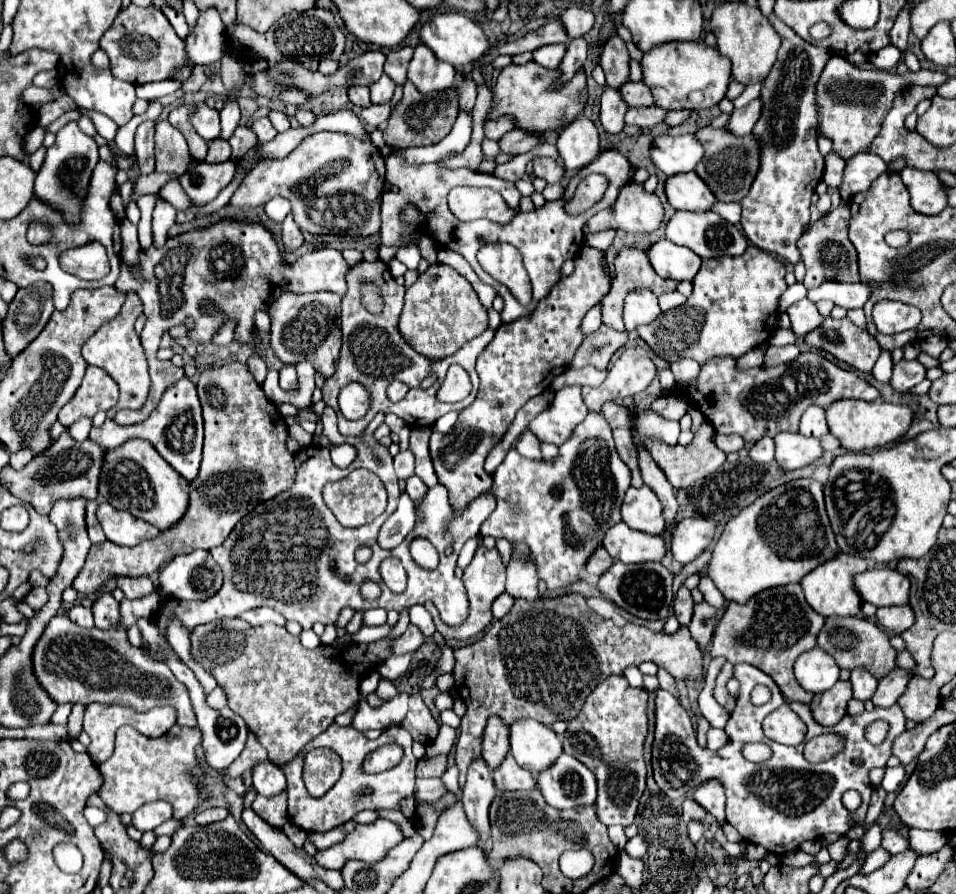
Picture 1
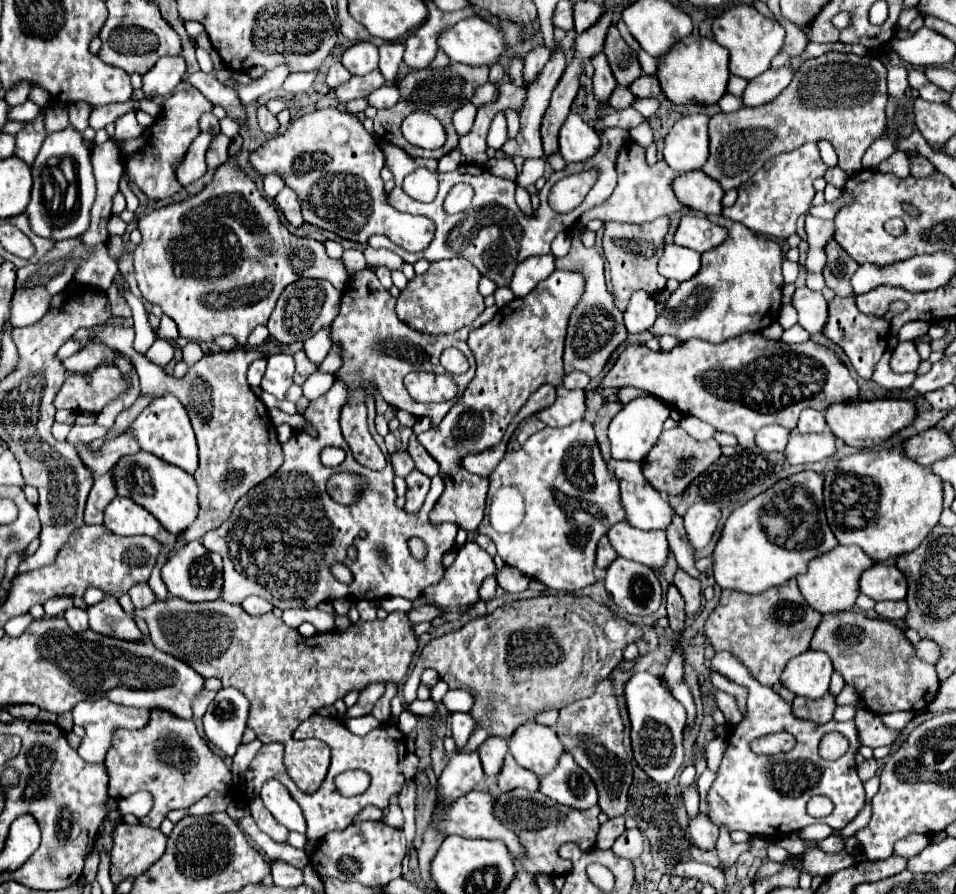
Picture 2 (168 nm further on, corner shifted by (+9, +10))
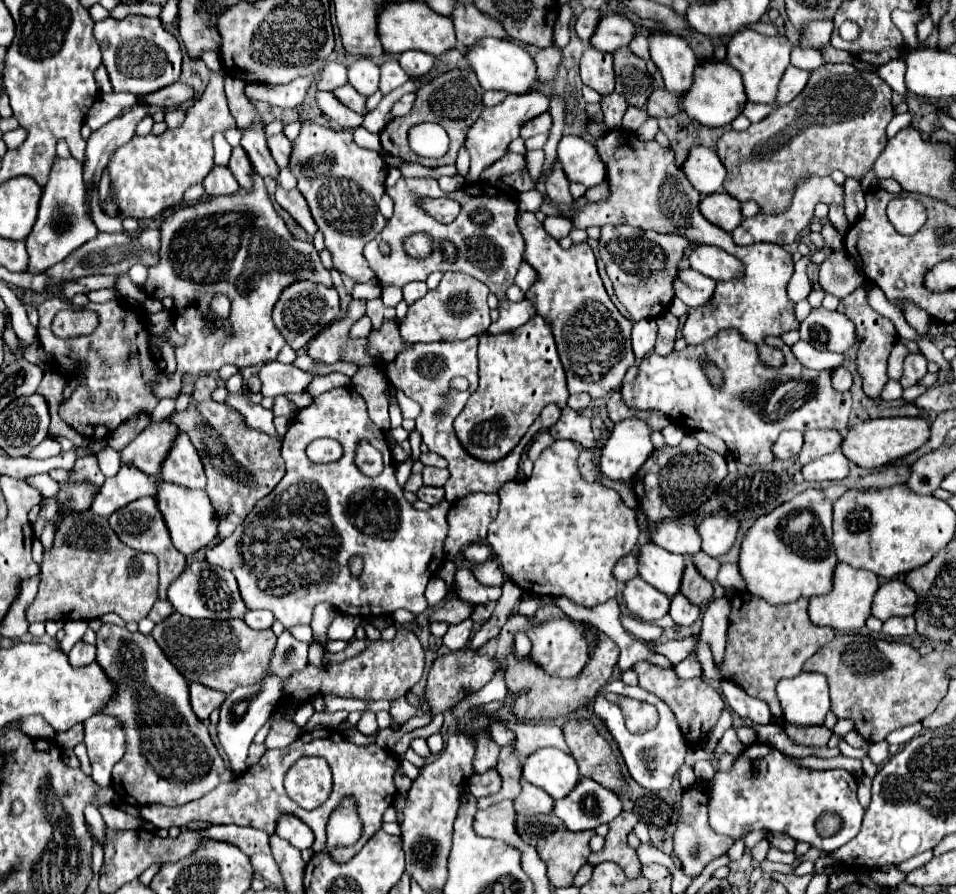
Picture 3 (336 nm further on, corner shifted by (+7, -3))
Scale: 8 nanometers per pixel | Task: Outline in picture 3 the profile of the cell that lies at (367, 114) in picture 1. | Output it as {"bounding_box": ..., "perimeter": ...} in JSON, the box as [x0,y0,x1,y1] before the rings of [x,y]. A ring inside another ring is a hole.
{"bounding_box":[390,94,416,116],"perimeter":[[[404,94],[394,106],[392,106],[392,110],[390,110],[390,114],[392,116],[404,116],[404,114],[408,114],[410,112],[410,108],[412,108],[412,104],[414,104],[414,98],[416,98],[416,94]]]}

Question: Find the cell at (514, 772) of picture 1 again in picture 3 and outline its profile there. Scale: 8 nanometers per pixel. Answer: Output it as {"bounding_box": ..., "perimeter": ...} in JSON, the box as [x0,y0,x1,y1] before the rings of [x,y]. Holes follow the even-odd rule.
{"bounding_box":[514,780,554,814],"perimeter":[[[522,780],[522,792],[514,798],[514,808],[518,814],[550,814],[554,800],[538,786]]]}

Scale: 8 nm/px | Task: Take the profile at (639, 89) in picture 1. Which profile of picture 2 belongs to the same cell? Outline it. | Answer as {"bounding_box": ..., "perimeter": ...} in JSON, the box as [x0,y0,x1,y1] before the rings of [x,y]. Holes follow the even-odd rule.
{"bounding_box":[630,75,662,99],"perimeter":[[[642,75],[638,81],[634,81],[634,85],[630,85],[630,91],[636,97],[654,97],[658,99],[662,95],[662,87],[656,75]]]}

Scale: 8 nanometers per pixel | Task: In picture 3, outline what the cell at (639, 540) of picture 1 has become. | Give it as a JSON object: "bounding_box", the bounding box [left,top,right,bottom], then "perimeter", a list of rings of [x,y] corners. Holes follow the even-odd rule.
{"bounding_box":[636,542,684,596],"perimeter":[[[648,542],[640,548],[636,558],[638,558],[638,574],[642,580],[646,580],[650,586],[668,596],[680,592],[684,556],[672,554]]]}

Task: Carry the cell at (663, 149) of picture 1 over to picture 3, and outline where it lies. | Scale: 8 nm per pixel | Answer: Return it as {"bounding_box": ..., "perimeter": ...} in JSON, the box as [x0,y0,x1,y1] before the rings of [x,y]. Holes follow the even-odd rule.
{"bounding_box":[682,144,726,196],"perimeter":[[[702,144],[692,146],[688,158],[682,164],[682,170],[702,196],[722,190],[726,168],[712,148],[706,148]]]}

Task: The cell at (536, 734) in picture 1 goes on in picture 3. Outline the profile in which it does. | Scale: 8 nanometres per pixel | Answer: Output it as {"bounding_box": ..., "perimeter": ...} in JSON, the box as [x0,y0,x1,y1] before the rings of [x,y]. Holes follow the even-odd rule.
{"bounding_box":[522,748,580,800],"perimeter":[[[556,748],[536,750],[522,762],[522,776],[548,792],[554,800],[564,798],[580,780],[576,760]]]}

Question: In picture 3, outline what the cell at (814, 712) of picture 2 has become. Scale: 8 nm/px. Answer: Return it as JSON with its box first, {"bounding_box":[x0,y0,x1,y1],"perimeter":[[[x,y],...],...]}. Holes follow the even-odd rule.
{"bounding_box":[784,726,832,746],"perimeter":[[[784,726],[786,734],[796,742],[796,744],[806,744],[806,746],[826,746],[826,742],[832,736],[832,730],[826,726]]]}

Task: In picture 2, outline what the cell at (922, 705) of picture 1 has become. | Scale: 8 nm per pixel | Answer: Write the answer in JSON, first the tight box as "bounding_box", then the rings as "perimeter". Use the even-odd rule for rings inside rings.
{"bounding_box":[810,611,940,715],"perimeter":[[[842,611],[824,615],[810,649],[824,651],[848,685],[852,685],[864,709],[884,715],[892,711],[924,711],[936,697],[940,681],[936,669],[922,661],[904,631],[884,619],[868,619],[862,613]]]}

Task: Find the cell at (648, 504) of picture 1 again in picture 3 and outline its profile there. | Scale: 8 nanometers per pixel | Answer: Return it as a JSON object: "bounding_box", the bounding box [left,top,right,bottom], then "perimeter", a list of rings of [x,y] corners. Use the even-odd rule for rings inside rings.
{"bounding_box":[636,506,700,554],"perimeter":[[[636,506],[636,518],[642,532],[648,532],[650,542],[666,548],[674,554],[696,554],[700,550],[700,536],[696,532],[696,526],[682,524],[680,520],[664,520],[658,524],[650,524],[644,518],[644,510]]]}

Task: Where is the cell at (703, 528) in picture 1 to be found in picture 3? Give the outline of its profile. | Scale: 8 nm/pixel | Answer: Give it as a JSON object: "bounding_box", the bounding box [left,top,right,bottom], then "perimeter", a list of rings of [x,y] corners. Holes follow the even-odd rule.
{"bounding_box":[698,516,738,558],"perimeter":[[[708,516],[698,524],[698,534],[702,538],[702,552],[716,558],[726,554],[736,540],[738,520],[722,518],[722,516]]]}

